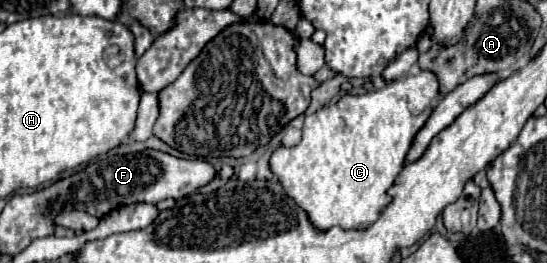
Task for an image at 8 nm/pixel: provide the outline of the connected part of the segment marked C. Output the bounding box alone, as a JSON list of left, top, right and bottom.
[269,71,437,231]

